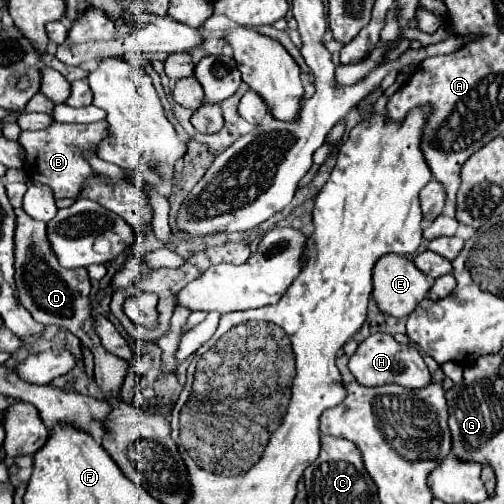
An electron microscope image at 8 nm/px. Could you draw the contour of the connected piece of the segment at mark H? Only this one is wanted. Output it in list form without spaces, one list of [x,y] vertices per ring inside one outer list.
[[[373,333],[369,335],[355,351],[355,355],[349,359],[349,371],[357,379],[359,385],[365,387],[381,387],[381,385],[401,385],[407,389],[423,389],[431,383],[431,373],[421,357],[421,353],[411,347],[397,343],[387,333]]]

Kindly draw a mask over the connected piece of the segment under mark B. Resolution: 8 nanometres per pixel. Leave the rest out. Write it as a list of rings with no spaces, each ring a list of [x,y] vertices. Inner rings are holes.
[[[53,123],[51,127],[43,131],[23,131],[19,137],[19,145],[25,149],[25,173],[27,177],[49,185],[53,189],[55,199],[77,199],[81,195],[81,189],[85,187],[85,181],[89,177],[99,177],[99,173],[93,171],[89,165],[85,151],[97,151],[97,145],[103,141],[103,137],[109,135],[109,127],[103,123],[91,123],[91,125],[63,125]]]

